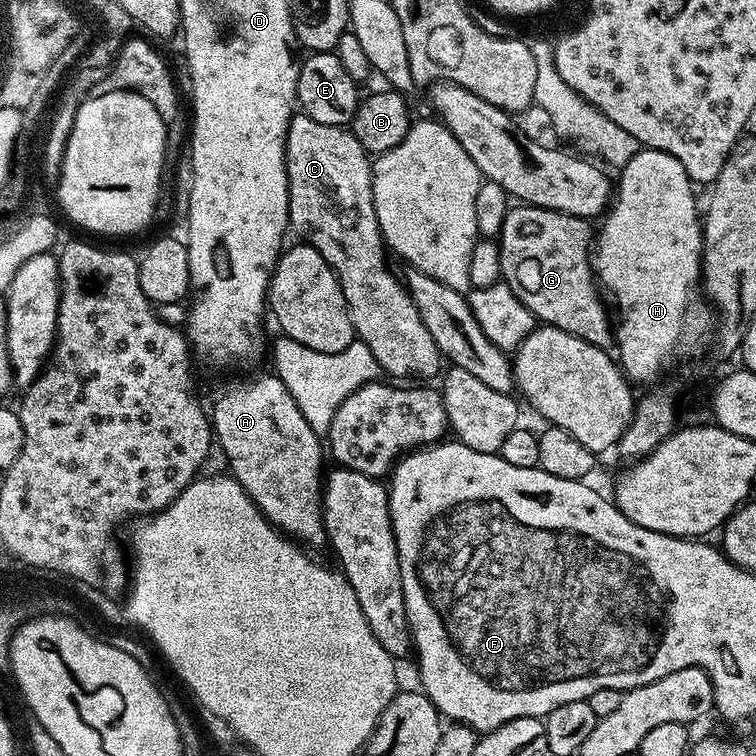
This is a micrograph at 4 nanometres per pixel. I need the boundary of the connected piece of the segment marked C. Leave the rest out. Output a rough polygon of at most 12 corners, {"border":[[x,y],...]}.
{"border":[[288,123],[291,231],[335,270],[381,369],[442,357],[388,269],[369,152],[344,126]]}

